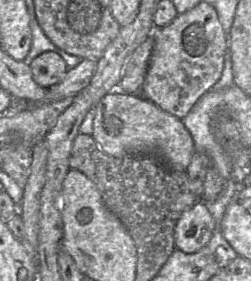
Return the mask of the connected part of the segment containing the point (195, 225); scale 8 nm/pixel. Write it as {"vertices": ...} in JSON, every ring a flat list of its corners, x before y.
{"vertices":[[203,201,183,212,174,230,175,247,193,254,205,247,213,234,215,222]]}

